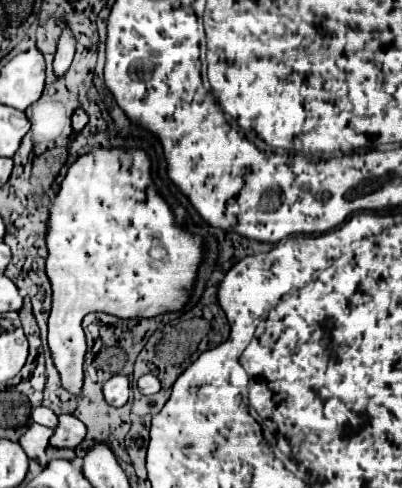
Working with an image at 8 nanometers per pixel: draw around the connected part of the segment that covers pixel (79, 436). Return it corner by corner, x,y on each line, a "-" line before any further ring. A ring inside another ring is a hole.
59,415
59,425
51,437
53,447
75,449
85,437
85,425
73,415

